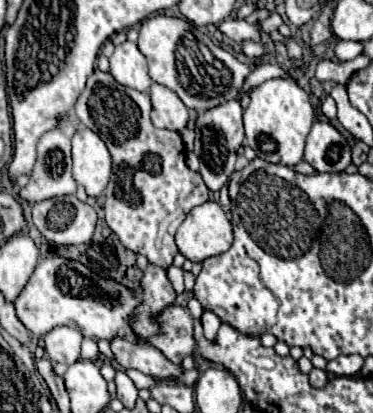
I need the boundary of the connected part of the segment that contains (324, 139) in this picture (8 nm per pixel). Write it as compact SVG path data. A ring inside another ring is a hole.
M316 121L306 139L304 161L316 171L344 171L352 163L352 149L334 125Z

